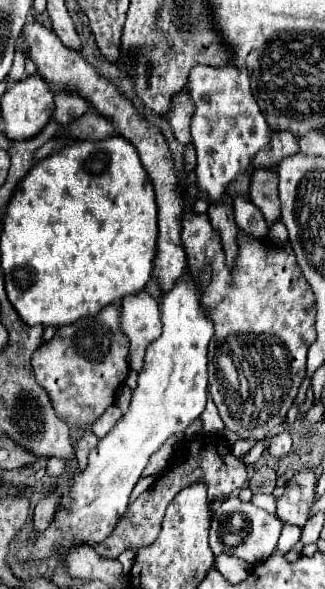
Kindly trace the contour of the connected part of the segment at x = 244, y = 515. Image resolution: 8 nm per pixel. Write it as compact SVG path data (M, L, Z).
M231 496L229 500L223 500L221 504L215 506L215 512L211 518L209 544L215 556L229 554L255 566L265 562L271 556L271 552L277 546L281 530L283 530L283 522L277 520L277 516L253 506L251 502L241 502L237 496Z

